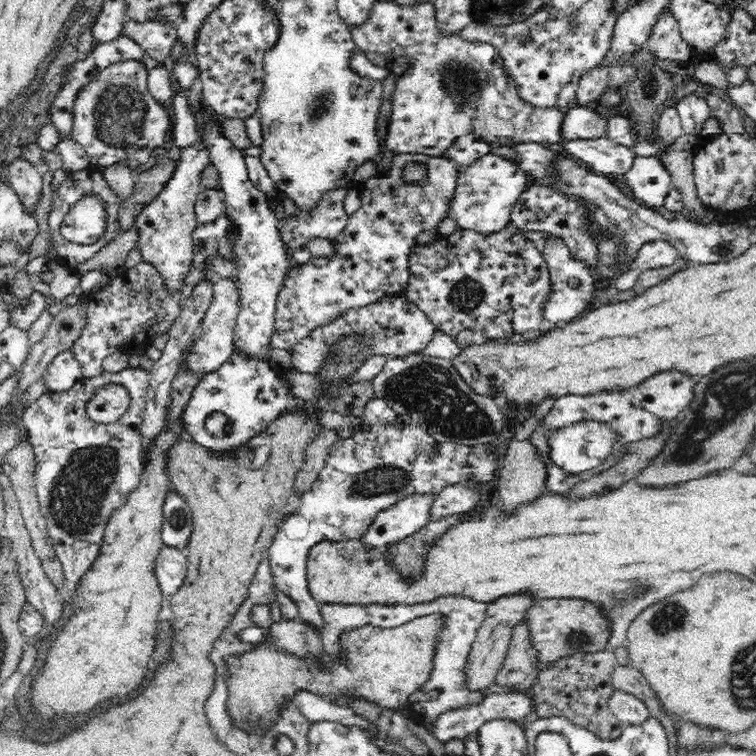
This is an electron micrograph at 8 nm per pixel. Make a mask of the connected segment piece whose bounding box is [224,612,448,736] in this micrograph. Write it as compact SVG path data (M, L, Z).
M431 612L424 616L417 616L408 622L404 622L402 626L394 626L394 628L382 628L382 626L362 624L362 626L354 626L354 628L350 628L350 630L336 630L336 632L338 632L338 638L336 638L335 634L335 640L332 642L336 642L338 648L336 648L336 646L331 646L331 649L329 649L326 645L323 646L320 652L308 653L306 656L298 656L288 651L288 649L281 649L278 646L276 648L276 644L274 646L273 636L271 632L268 632L268 634L264 634L258 642L251 644L250 650L246 650L246 652L234 652L234 654L230 653L226 656L226 660L224 660L224 666L226 666L226 680L224 680L224 684L226 684L226 702L224 702L224 706L226 706L226 716L228 716L228 720L230 720L230 724L232 724L234 730L240 730L240 732L244 732L244 734L248 734L248 736L265 736L278 724L278 721L281 720L286 710L290 707L290 704L294 704L297 695L302 694L302 692L313 694L330 704L342 707L353 708L355 703L363 703L372 708L377 708L378 712L396 712L396 710L406 709L414 692L418 692L418 690L422 689L432 676L434 660L437 658L438 648L441 644L441 634L445 630L446 624L448 624L448 615L442 612Z

